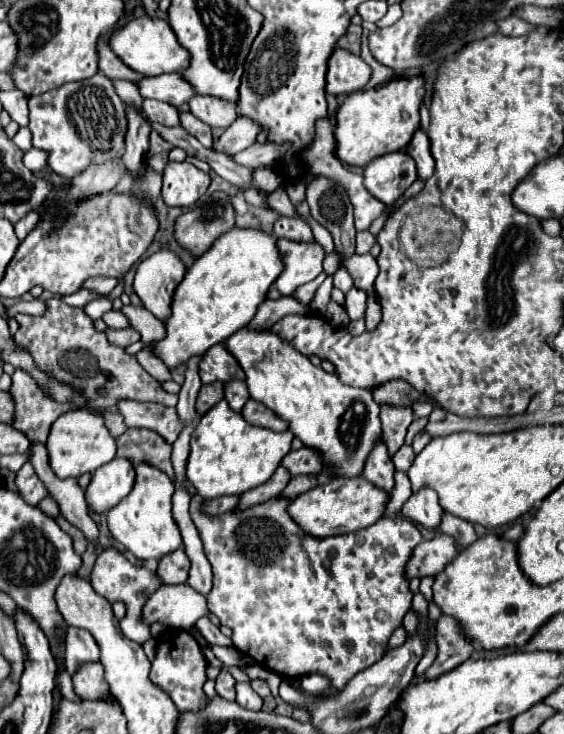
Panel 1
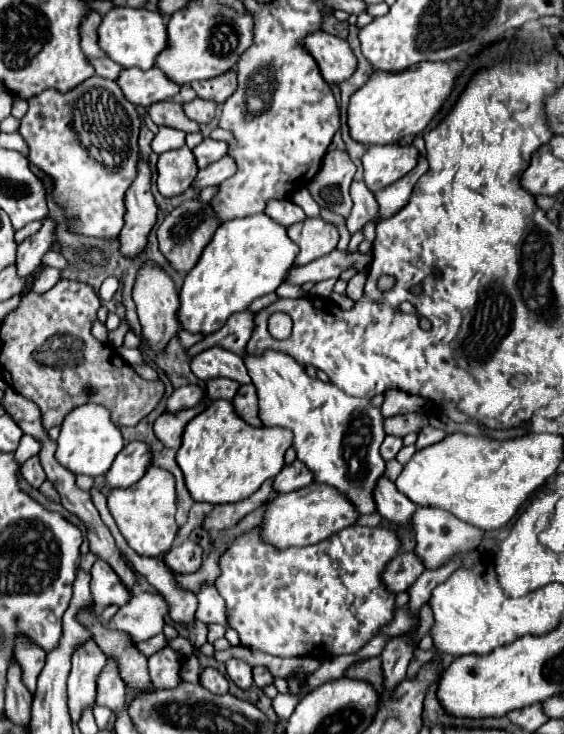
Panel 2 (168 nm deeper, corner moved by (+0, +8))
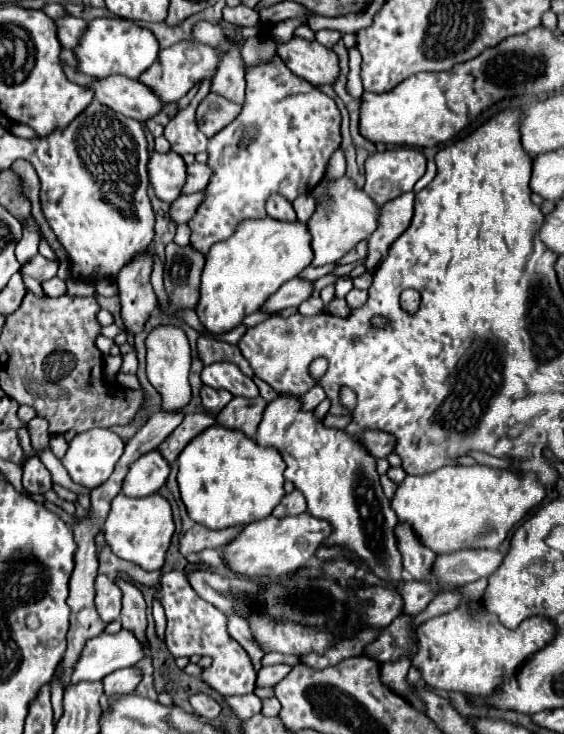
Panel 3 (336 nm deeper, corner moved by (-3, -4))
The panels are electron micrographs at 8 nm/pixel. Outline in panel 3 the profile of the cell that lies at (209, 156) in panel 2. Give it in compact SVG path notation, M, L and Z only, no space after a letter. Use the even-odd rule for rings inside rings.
M193 162L187 166L187 184L183 188L183 194L187 192L199 192L207 188L207 180L211 180L211 168L209 164Z

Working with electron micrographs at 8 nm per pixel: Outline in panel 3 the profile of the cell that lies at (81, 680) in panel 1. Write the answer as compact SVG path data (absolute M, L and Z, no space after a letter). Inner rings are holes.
M131 666L131 668L121 668L111 672L109 676L103 678L103 686L105 686L105 694L107 698L115 698L115 696L125 696L135 692L135 688L139 686L143 678L141 668Z

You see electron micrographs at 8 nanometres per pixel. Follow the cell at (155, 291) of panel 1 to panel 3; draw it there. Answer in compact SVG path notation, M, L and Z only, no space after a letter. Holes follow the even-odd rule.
M173 324L155 326L149 332L145 346L147 346L147 378L163 396L163 410L167 412L181 410L191 398L191 388L187 380L191 366L191 350L185 332Z

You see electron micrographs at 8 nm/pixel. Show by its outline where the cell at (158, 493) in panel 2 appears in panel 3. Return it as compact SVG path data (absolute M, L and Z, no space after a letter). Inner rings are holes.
M119 494L115 496L109 516L105 520L105 542L111 546L113 554L123 560L135 562L143 570L161 570L173 532L175 522L171 514L171 504L161 494L151 494L147 498L129 498L125 494Z

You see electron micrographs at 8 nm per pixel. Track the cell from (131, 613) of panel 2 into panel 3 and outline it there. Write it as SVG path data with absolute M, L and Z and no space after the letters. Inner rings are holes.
M119 630L117 634L103 632L85 644L73 670L71 684L81 680L101 680L119 668L133 666L147 656L147 650L149 646L139 644L127 630Z

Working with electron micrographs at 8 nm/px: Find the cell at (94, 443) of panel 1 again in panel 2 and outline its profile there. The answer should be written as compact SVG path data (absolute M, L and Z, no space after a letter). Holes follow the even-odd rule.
M86 404L84 408L72 410L66 416L66 420L62 422L56 458L70 472L96 478L96 476L104 476L110 470L110 466L112 466L116 454L122 450L122 446L124 446L122 434L118 430L118 426L110 420L108 410L100 408L98 404Z

